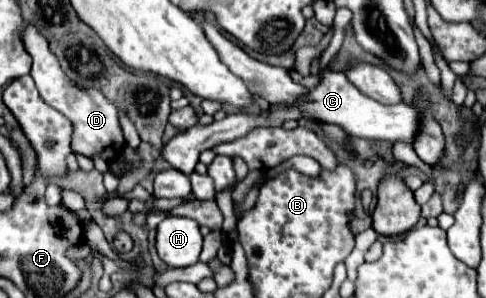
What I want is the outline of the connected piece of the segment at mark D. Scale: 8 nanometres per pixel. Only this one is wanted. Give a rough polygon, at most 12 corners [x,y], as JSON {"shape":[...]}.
{"shape":[[24,24],[30,76],[40,96],[72,122],[72,150],[96,158],[124,146],[116,106],[78,88]]}

